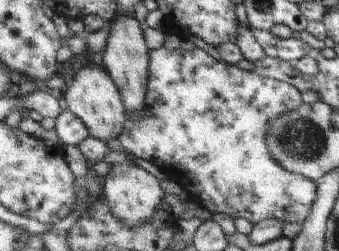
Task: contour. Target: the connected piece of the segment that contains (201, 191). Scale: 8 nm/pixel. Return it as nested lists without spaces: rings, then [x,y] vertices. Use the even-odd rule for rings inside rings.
[[[160,48],[150,50],[150,92],[146,100],[146,114],[142,120],[136,118],[136,114],[128,114],[126,132],[118,140],[126,152],[152,162],[168,174],[168,178],[178,180],[178,186],[186,188],[188,196],[212,214],[228,214],[232,220],[246,218],[252,224],[272,218],[304,224],[314,210],[318,184],[280,166],[272,158],[266,142],[270,122],[300,106],[304,106],[302,92],[290,82],[264,78],[256,72],[218,62],[200,48],[190,52]]]

